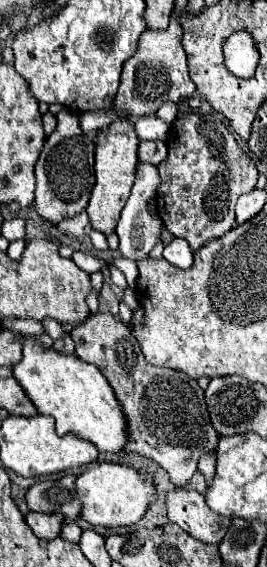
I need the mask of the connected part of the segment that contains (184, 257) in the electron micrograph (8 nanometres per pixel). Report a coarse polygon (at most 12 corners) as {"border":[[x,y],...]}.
{"border":[[183,238],[171,240],[163,258],[177,268],[193,266],[193,250]]}

